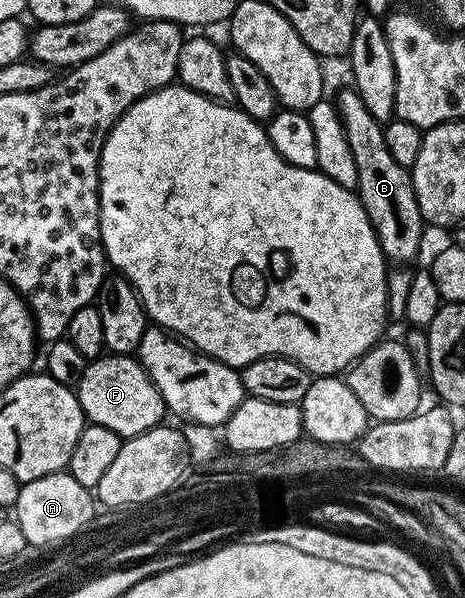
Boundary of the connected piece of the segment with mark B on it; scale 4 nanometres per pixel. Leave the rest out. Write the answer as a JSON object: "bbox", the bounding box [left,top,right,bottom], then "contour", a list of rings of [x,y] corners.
{"bbox":[336,88,424,263],"contour":[[[354,88],[340,90],[336,104],[342,117],[348,147],[352,151],[352,159],[356,159],[356,192],[372,223],[382,254],[390,263],[410,263],[406,261],[416,260],[422,249],[422,229],[424,230],[410,170],[400,167],[400,163],[396,163],[396,158],[388,152],[388,143],[384,143],[383,122],[377,121],[368,112],[368,107],[364,107],[364,99],[360,99]]]}

